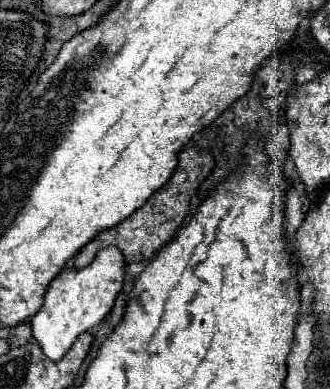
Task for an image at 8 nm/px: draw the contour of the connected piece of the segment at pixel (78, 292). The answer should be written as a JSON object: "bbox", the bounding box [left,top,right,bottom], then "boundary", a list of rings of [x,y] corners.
{"bbox":[30,246,124,362],"boundary":[[[114,246],[102,248],[96,254],[96,258],[84,268],[72,266],[62,270],[48,284],[44,294],[44,304],[30,320],[32,334],[36,342],[42,346],[44,354],[52,362],[58,362],[82,332],[92,330],[102,322],[102,318],[114,306],[114,300],[122,290],[122,284],[124,284],[124,256]]]}

